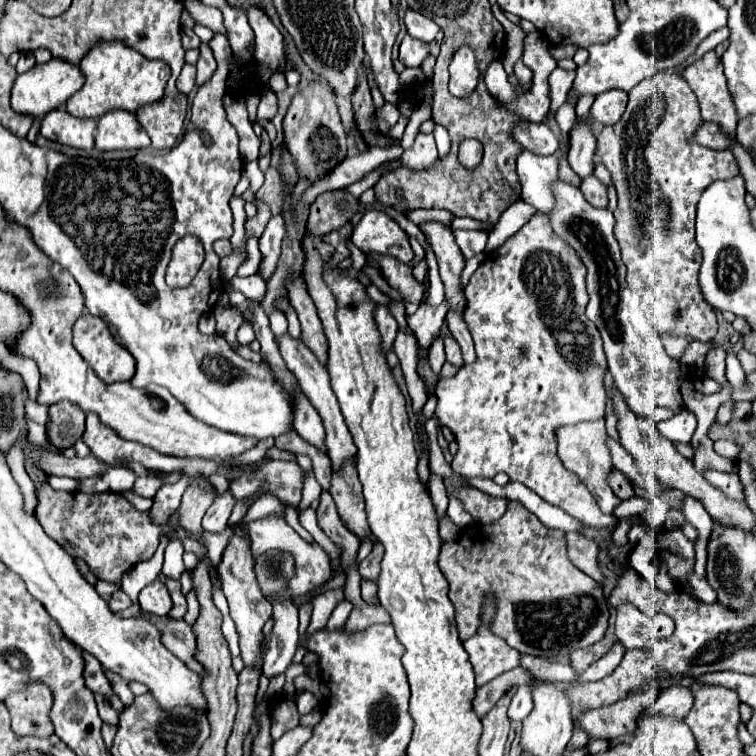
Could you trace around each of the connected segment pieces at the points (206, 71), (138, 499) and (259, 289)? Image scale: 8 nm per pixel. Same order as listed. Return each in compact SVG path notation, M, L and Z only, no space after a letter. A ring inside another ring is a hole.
M200 44L200 60L198 60L198 78L196 78L196 84L202 86L210 76L212 72L216 70L216 60L212 56L212 50L208 44Z
M128 490L128 492L124 492L124 496L138 508L138 510L144 510L144 512L148 512L150 508L152 508L152 500L148 500L148 498L142 498L142 496L136 496L132 490Z
M256 274L250 276L250 278L238 278L238 276L234 276L230 280L230 284L234 288L238 288L240 292L244 292L246 296L250 296L250 300L262 302L266 298L266 282L262 282Z

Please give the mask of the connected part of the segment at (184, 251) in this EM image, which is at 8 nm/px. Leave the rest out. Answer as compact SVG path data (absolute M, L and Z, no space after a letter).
M184 236L172 248L172 258L166 268L166 284L172 288L188 286L204 262L204 248L196 236Z

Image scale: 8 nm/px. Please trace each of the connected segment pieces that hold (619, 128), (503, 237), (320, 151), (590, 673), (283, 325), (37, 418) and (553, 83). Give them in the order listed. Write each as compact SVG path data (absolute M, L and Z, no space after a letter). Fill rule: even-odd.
M684 62L676 68L656 72L652 78L642 80L628 92L628 108L614 126L604 126L598 136L598 154L602 164L610 170L614 188L618 192L618 210L614 212L614 234L622 246L622 260L628 268L626 282L632 290L632 308L646 314L650 326L658 332L688 334L700 342L708 342L716 336L716 312L704 300L698 286L698 270L702 264L702 250L696 244L694 222L696 204L702 192L716 180L728 180L740 174L740 168L732 152L716 152L694 142L694 132L704 124L700 110L696 108L696 96L688 84L684 84L680 72L692 62Z
M520 199L514 202L502 216L500 222L496 224L496 228L488 234L488 244L486 244L486 254L496 250L500 244L504 244L510 236L514 236L514 232L518 232L538 210L530 204L526 204L524 200Z
M324 80L308 84L292 98L292 104L284 118L284 140L300 168L302 178L310 178L314 182L346 158L348 154L346 130L338 114L336 96L328 92L328 84L324 84Z
M616 642L614 648L612 648L604 658L596 660L576 682L596 682L596 680L600 680L600 678L606 678L606 676L620 664L624 652L626 652L626 648L624 648L620 642Z
M280 310L275 311L269 317L270 327L275 335L284 334L288 330L288 322L284 313Z
M26 398L24 408L26 408L26 414L28 414L34 422L40 422L40 424L46 426L46 422L48 422L48 420L46 420L46 418L48 418L48 406L42 406L42 404L38 404L36 400Z
M556 68L552 70L552 74L548 76L548 82L550 82L550 90L552 90L552 112L558 110L564 102L566 102L566 96L568 96L568 90L572 88L572 82L574 82L574 70L562 70L562 68Z

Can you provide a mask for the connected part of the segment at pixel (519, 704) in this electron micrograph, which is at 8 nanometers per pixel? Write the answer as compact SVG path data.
M520 686L516 696L512 698L512 704L510 704L510 710L508 710L508 716L510 720L518 720L522 722L532 710L532 696L528 692L528 686Z

